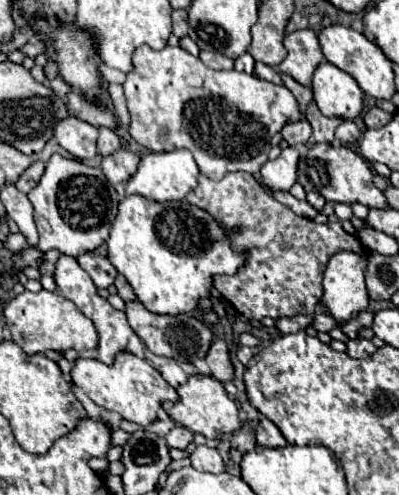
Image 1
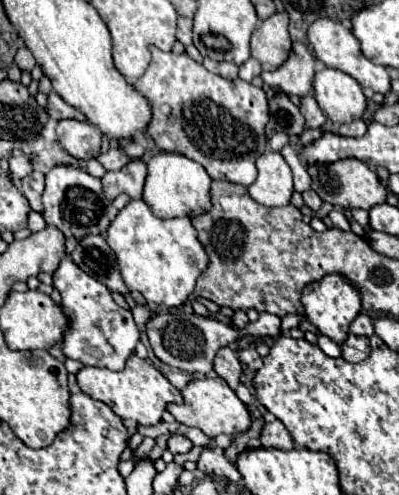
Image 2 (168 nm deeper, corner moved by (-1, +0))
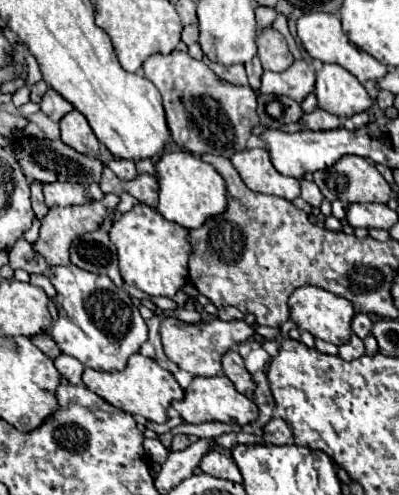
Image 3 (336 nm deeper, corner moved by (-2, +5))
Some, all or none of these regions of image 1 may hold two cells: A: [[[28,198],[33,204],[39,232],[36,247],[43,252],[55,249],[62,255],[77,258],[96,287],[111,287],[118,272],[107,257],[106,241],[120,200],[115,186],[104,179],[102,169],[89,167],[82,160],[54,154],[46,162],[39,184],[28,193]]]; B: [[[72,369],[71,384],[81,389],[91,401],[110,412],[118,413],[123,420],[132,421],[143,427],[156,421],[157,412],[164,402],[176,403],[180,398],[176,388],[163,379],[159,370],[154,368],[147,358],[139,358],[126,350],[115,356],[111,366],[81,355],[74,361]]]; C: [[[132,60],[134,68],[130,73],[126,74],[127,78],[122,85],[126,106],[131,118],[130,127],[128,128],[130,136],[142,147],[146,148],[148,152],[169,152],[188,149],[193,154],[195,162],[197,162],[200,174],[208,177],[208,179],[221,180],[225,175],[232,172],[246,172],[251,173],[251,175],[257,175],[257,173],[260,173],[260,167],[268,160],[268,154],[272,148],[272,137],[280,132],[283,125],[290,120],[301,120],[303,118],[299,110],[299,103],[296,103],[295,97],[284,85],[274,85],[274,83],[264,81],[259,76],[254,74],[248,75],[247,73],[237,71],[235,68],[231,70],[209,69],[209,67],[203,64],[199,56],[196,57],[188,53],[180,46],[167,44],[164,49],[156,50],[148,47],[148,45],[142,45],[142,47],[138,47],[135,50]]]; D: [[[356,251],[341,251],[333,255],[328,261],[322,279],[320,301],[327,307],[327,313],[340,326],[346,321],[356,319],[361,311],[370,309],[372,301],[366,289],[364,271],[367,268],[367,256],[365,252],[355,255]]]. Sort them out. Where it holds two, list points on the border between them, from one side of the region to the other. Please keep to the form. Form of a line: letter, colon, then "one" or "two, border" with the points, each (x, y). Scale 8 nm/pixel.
A: two, border (105, 244), (103, 243), (93, 250), (84, 251), (76, 257)
B: one
C: one
D: one

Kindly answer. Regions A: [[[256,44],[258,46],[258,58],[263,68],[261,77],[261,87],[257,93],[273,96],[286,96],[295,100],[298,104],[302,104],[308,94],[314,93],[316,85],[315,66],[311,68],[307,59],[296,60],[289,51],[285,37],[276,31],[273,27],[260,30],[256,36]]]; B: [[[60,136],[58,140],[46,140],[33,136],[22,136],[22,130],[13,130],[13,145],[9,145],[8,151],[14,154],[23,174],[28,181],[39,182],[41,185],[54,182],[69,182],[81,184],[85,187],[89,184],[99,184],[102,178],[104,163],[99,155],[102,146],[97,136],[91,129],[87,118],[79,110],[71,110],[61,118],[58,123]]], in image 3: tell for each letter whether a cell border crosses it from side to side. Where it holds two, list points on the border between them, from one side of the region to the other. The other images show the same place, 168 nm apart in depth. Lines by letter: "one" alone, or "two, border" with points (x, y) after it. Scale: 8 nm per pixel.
A: two, border (294, 60), (283, 71), (264, 71)
B: two, border (60, 138), (74, 149), (90, 157), (98, 157)

